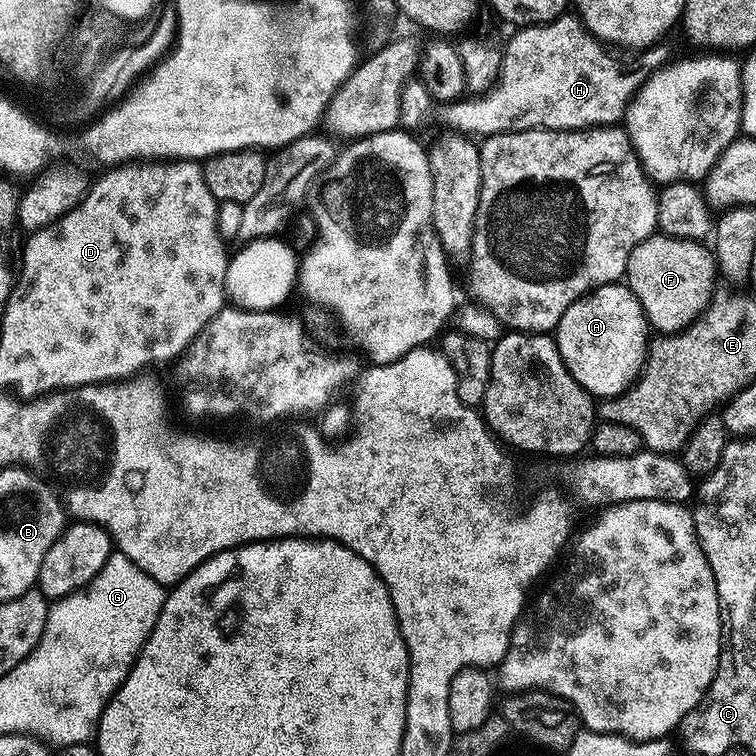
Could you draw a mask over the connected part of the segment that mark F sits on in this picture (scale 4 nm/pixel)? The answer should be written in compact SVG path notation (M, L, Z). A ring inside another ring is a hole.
M663 234L647 236L634 250L630 250L630 258L624 271L626 283L638 298L644 316L653 329L660 334L677 334L691 327L712 301L712 293L717 291L718 269L713 249L699 240L683 240Z

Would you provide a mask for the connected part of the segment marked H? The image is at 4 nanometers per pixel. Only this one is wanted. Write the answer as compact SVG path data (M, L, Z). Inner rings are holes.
M576 14L562 15L549 24L520 26L513 32L502 50L496 87L477 98L468 98L472 100L464 98L440 108L441 118L452 127L449 129L483 138L531 128L572 132L575 128L616 126L623 121L628 103L646 79L644 68L655 70L665 59L663 47L653 46L641 55L641 65L623 68Z

